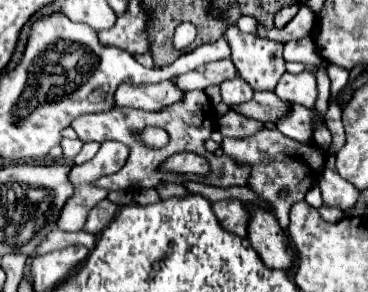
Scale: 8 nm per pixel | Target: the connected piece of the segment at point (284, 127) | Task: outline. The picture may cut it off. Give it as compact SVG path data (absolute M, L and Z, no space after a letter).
M296 106L292 116L278 120L276 126L284 136L306 144L306 142L312 142L312 128L314 128L314 120L318 116L320 116L320 112L312 112L306 106Z

